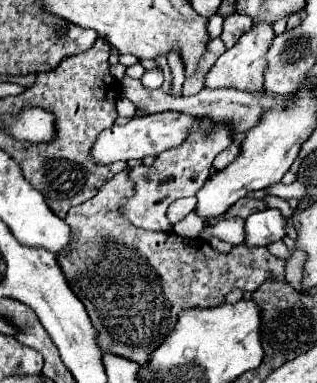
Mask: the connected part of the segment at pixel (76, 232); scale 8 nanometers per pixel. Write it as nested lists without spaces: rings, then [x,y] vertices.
[[[124,170],[116,174],[116,178],[106,182],[94,198],[68,210],[66,224],[72,230],[72,242],[68,244],[68,250],[58,256],[58,264],[68,280],[68,286],[72,286],[72,292],[82,300],[94,328],[100,332],[98,344],[104,352],[114,352],[116,356],[146,364],[148,354],[154,350],[154,346],[158,348],[166,334],[174,328],[180,310],[218,306],[224,302],[224,296],[230,290],[238,288],[242,292],[254,292],[266,278],[284,282],[286,260],[272,256],[266,248],[240,244],[234,246],[228,254],[222,254],[202,238],[186,240],[176,236],[174,232],[148,232],[142,228],[134,228],[118,212],[118,204],[132,194],[134,184],[128,178],[128,170]]]

